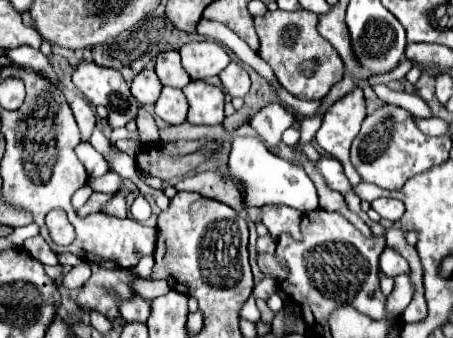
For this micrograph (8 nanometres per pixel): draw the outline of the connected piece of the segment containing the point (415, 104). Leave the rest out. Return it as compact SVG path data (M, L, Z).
M378 84L374 86L374 92L378 94L378 98L382 102L388 102L388 104L394 104L394 106L400 106L400 108L406 108L410 114L414 116L420 116L420 118L430 118L432 112L428 108L428 104L416 96L416 94L406 94L406 92L396 92L396 90L390 90L388 86L384 84Z

